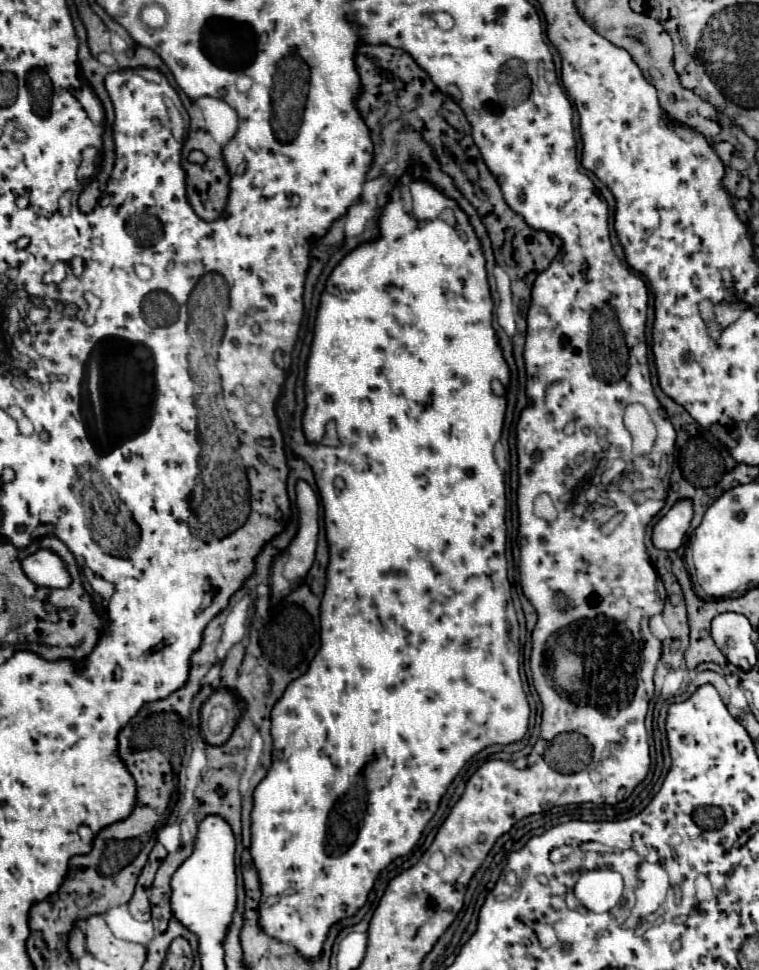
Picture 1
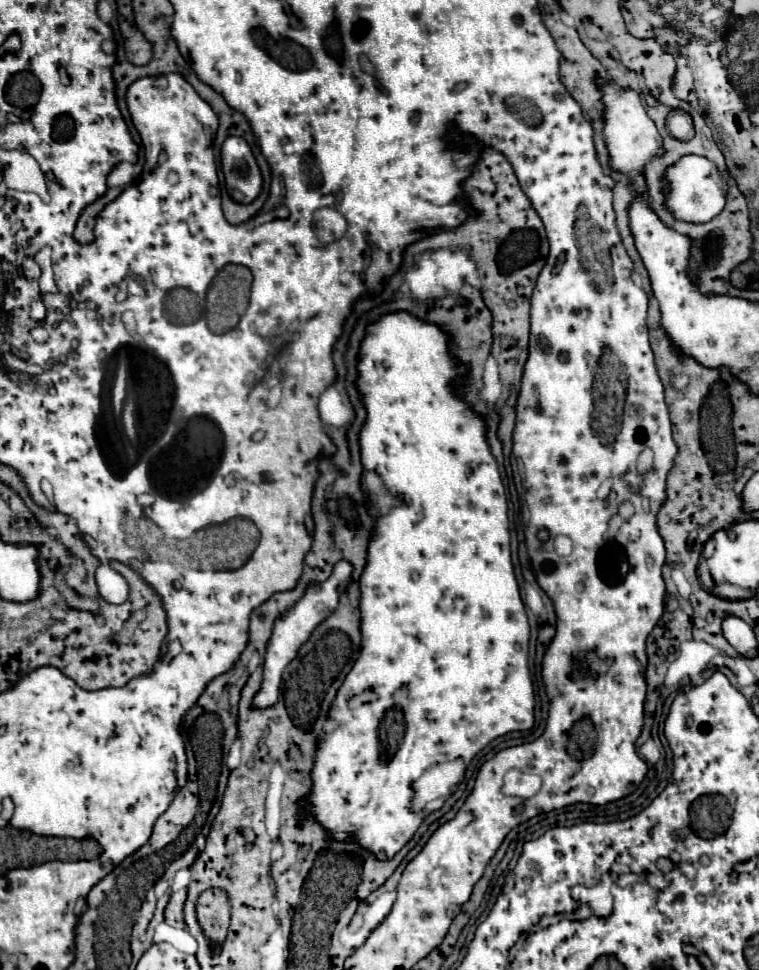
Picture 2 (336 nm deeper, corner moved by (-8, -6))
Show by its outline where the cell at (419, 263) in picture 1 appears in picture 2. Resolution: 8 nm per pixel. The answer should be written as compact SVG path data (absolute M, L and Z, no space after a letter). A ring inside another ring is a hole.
M397 312L397 314L387 314L383 316L379 322L371 324L367 328L367 338L363 340L361 344L361 362L359 362L359 372L361 372L361 378L359 378L359 392L363 394L363 402L365 402L365 408L367 408L367 420L361 428L361 458L363 458L363 466L367 470L373 470L377 472L383 482L387 484L387 488L391 492L395 492L403 504L401 506L393 506L385 516L381 516L381 524L375 526L375 532L373 532L373 538L369 542L369 554L367 554L367 566L365 566L365 572L359 580L360 592L361 592L361 636L363 636L363 648L361 648L361 654L353 666L353 670L347 674L343 686L339 688L337 692L337 698L335 698L335 712L333 712L333 718L337 718L341 722L341 726L333 732L333 734L325 734L323 740L317 744L317 756L315 756L315 766L313 766L313 790L309 794L309 810L313 812L313 816L323 822L323 826L329 830L331 836L335 836L337 840L351 840L351 838L357 838L357 842L365 848L365 850L371 850L375 856L379 858L389 858L389 856L395 856L415 834L415 830L419 828L421 820L429 814L429 812L423 812L423 814L413 814L411 810L411 796L413 796L413 790L411 790L411 782L417 780L421 776L423 770L427 770L431 764L437 764L437 762L447 762L447 760L455 760L455 758L463 758L463 760L471 760L479 750L483 750L493 738L497 736L503 736L507 732L515 732L515 730L530 730L534 726L535 716L535 696L532 678L529 672L529 666L527 666L527 648L529 648L530 640L530 626L527 622L527 614L525 614L525 606L521 602L520 589L517 583L515 574L513 574L513 564L511 564L511 554L509 554L509 520L507 520L507 498L505 498L505 488L503 488L503 482L501 482L501 476L499 476L499 468L497 468L497 462L489 450L489 444L485 440L485 420L479 418L463 400L459 400L453 392L453 382L455 378L461 378L465 374L465 366L463 364L457 364L451 354L449 354L449 346L447 346L447 336L445 332L441 332L441 328L437 328L435 324L429 324L429 322L423 322L415 316L411 316L409 312ZM399 688L407 688L409 692L409 702L407 704L401 704L401 706L395 706L393 702L393 694L395 690ZM371 690L377 690L377 700L371 700L371 696L367 696Z

